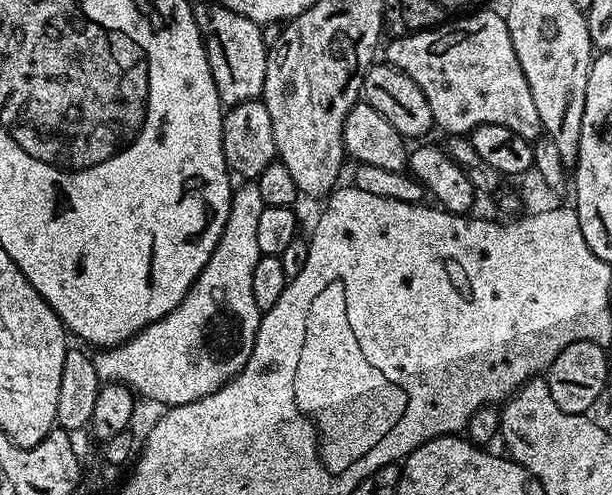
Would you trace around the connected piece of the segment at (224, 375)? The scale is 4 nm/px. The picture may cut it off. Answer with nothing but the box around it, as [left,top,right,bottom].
[96,183,266,407]

